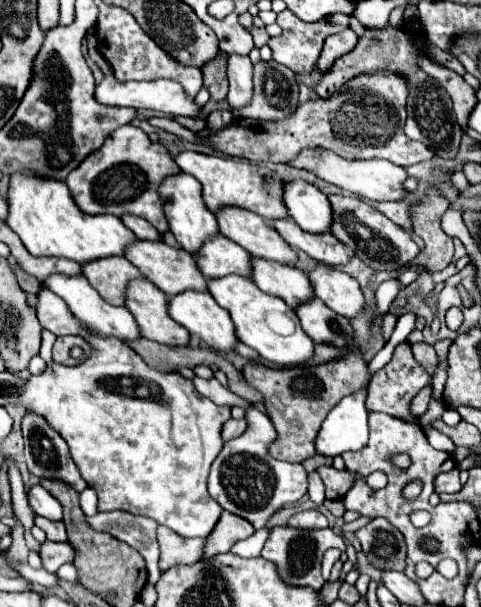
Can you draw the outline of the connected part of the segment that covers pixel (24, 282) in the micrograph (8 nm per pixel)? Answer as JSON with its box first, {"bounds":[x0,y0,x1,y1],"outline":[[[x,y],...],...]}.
{"bounds":[17,267,41,293],"outline":[[[17,267],[17,281],[19,281],[19,287],[23,291],[31,291],[31,293],[39,293],[41,291],[41,283],[35,279],[35,277],[29,277],[23,269]]]}

